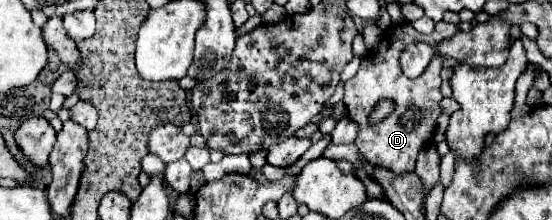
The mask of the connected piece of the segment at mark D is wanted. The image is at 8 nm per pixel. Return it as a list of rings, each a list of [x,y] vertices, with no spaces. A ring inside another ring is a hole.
[[[400,22],[390,26],[390,30],[386,30],[382,34],[382,40],[376,48],[372,48],[360,62],[360,70],[358,74],[344,84],[344,98],[342,102],[348,108],[348,118],[354,120],[358,124],[358,136],[356,136],[356,146],[358,150],[372,158],[372,162],[376,162],[378,166],[384,166],[388,170],[392,170],[394,174],[406,174],[414,170],[416,164],[416,156],[418,152],[430,144],[434,128],[436,128],[436,118],[442,114],[440,110],[440,70],[444,64],[444,56],[436,54],[432,58],[432,64],[428,64],[426,72],[422,74],[422,78],[410,80],[404,78],[400,64],[398,64],[398,56],[400,50],[404,50],[404,46],[424,40],[426,44],[438,44],[450,36],[454,36],[458,32],[458,26],[448,24],[448,22],[438,22],[432,34],[420,34],[412,28],[412,24],[408,22]],[[380,100],[392,100],[394,102],[394,110],[378,124],[370,124],[370,114],[376,108],[376,104]]]

